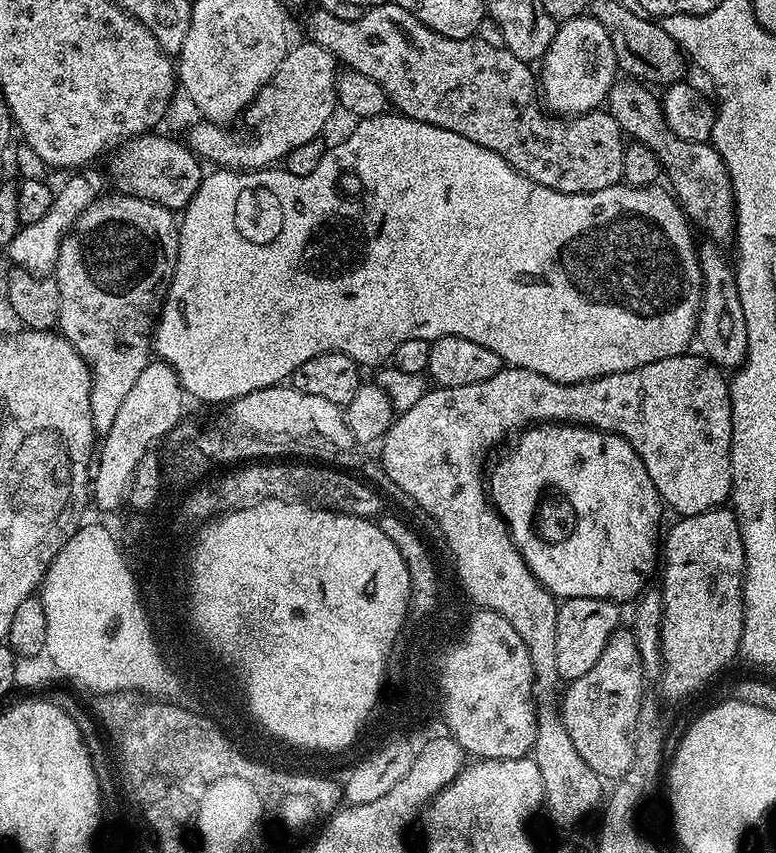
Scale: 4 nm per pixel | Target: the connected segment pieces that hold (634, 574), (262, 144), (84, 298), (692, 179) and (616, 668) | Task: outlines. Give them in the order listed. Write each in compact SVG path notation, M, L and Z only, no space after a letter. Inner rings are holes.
M549 422L546 424L529 426L523 429L523 431L515 437L515 440L516 445L514 445L513 448L493 466L493 468L491 465L490 475L486 480L486 488L490 493L492 503L496 506L496 511L499 512L501 518L508 523L508 533L512 535L512 541L516 543L516 549L522 554L522 558L526 562L528 569L536 575L540 585L557 598L567 598L569 600L573 600L574 598L602 598L603 600L614 600L617 602L625 602L624 600L629 600L629 602L635 601L637 597L649 587L648 579L651 578L652 571L654 571L655 568L657 571L658 568L658 545L662 540L662 528L660 532L660 508L662 509L662 501L658 494L658 490L654 486L654 482L650 482L650 474L646 474L646 466L642 466L642 458L638 458L638 454L634 454L634 446L630 446L630 442L626 442L621 436L614 434L613 432L603 432L597 428L586 428L583 424L566 424L563 422Z
M311 42L304 44L293 43L288 49L286 58L282 58L282 66L274 70L274 78L262 86L262 90L252 99L251 104L244 109L242 121L248 127L245 136L235 136L232 130L222 130L221 125L211 122L199 122L188 132L186 143L201 161L208 160L220 170L239 170L241 172L251 172L258 168L266 168L283 161L284 157L290 154L290 150L295 150L298 146L310 142L316 136L321 135L328 124L328 119L332 116L332 111L337 111L336 102L336 82L338 79L338 61L322 46Z
M115 195L97 198L80 215L60 243L54 269L60 295L58 331L70 342L70 346L74 346L76 353L88 363L92 371L88 414L90 423L100 434L114 426L114 418L126 399L126 393L134 386L134 382L138 382L138 374L146 370L153 355L154 333L178 262L180 241L180 229L173 209L163 208L161 204L149 200L140 200L137 196Z
M631 78L617 79L606 101L606 111L618 122L625 137L644 144L658 158L663 175L668 176L670 191L676 197L684 215L697 229L705 232L709 241L724 246L736 234L736 192L726 170L726 162L710 142L683 140L670 130L664 117L664 108L659 95L651 87Z
M618 630L606 642L594 670L571 681L562 696L564 725L582 758L601 778L619 778L634 762L634 736L640 700L646 691L642 658L631 631Z

